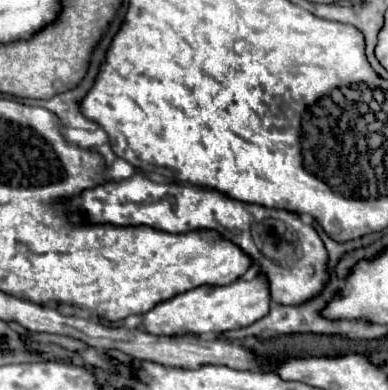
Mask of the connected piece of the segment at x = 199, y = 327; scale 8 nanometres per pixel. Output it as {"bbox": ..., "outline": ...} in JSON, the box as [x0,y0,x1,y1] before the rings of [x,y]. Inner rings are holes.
{"bbox":[144,272,270,336],"outline":[[[260,272],[252,280],[238,278],[226,286],[198,286],[190,292],[178,294],[166,304],[158,304],[150,312],[144,314],[144,328],[156,336],[172,336],[172,334],[208,334],[208,332],[228,332],[254,324],[270,312],[270,284],[268,278]]]}

